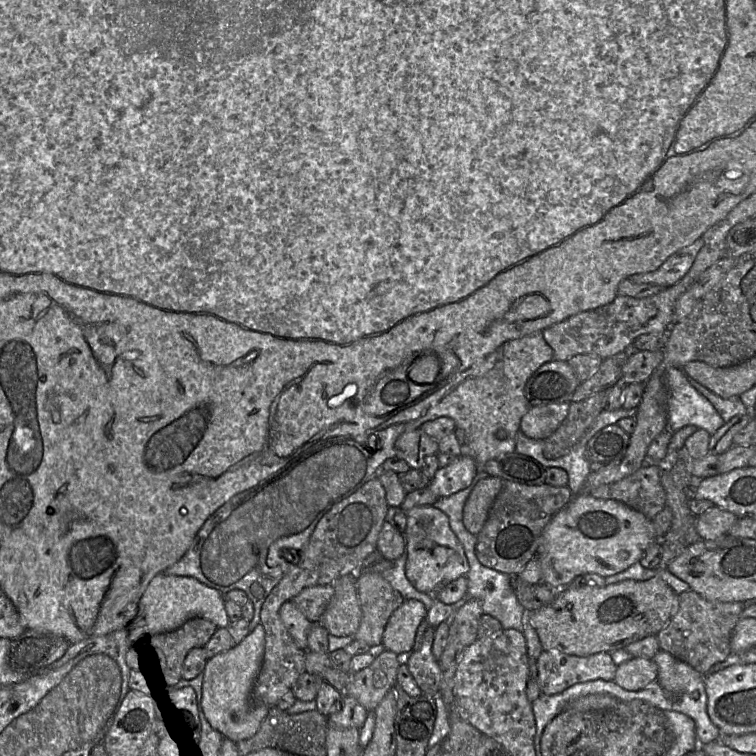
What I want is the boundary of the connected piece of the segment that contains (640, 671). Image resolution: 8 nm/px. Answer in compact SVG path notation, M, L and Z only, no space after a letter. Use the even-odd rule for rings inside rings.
M631 657L617 666L614 682L626 691L640 691L657 681L653 659Z

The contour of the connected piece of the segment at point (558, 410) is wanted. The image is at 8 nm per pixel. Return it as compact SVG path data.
M569 402L531 406L520 422L520 431L532 439L546 439L566 418Z

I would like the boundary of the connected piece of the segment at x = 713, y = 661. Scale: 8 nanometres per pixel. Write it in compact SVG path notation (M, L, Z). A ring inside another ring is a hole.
M691 590L679 594L677 611L656 635L660 650L668 652L702 675L708 675L713 666L725 661L731 653L732 631L744 607L740 602L709 601Z

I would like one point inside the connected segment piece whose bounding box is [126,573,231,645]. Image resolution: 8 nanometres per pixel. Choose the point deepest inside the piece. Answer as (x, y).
(169, 601)

